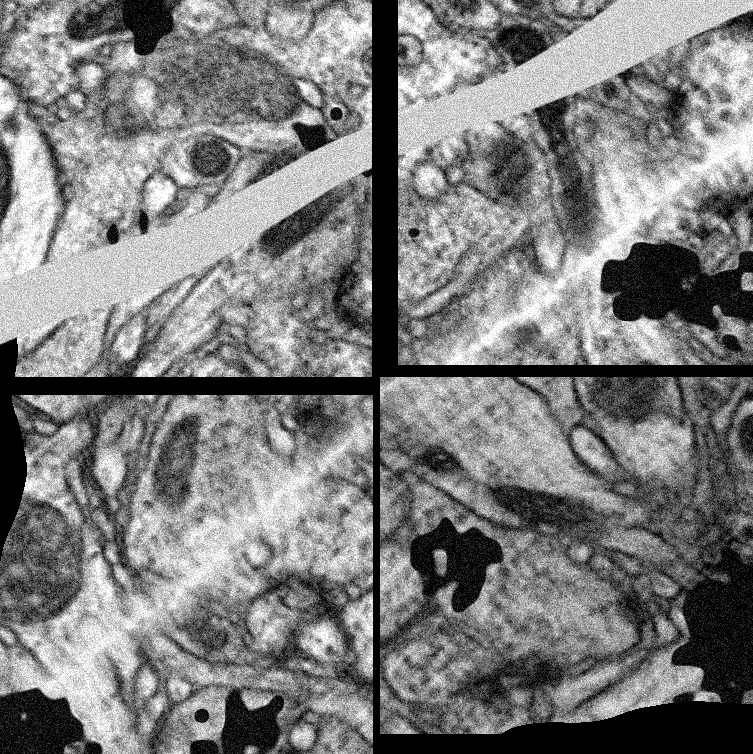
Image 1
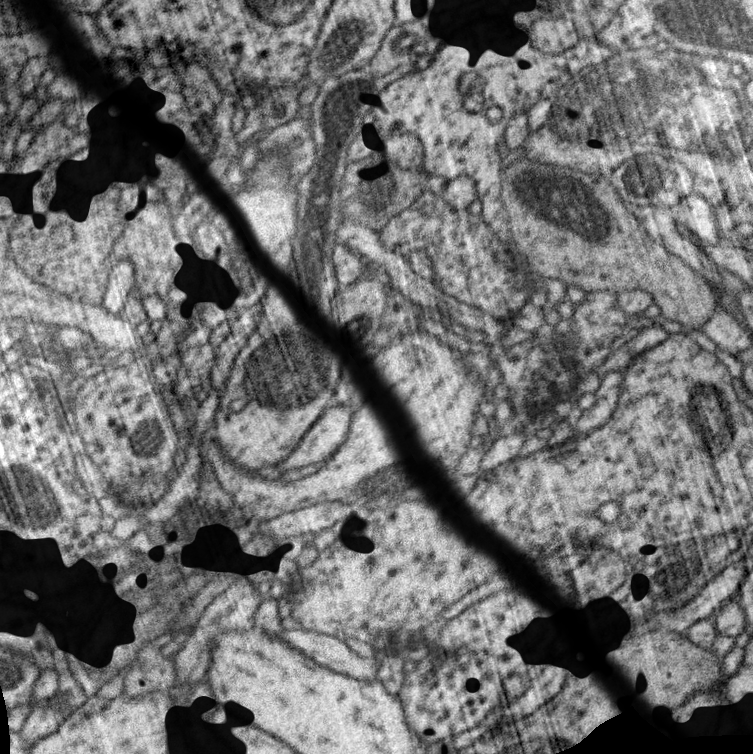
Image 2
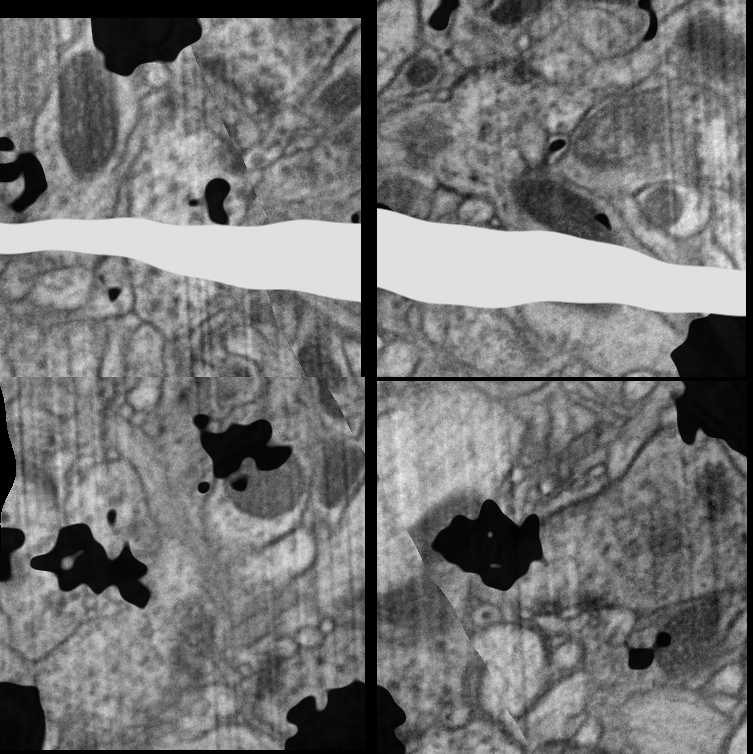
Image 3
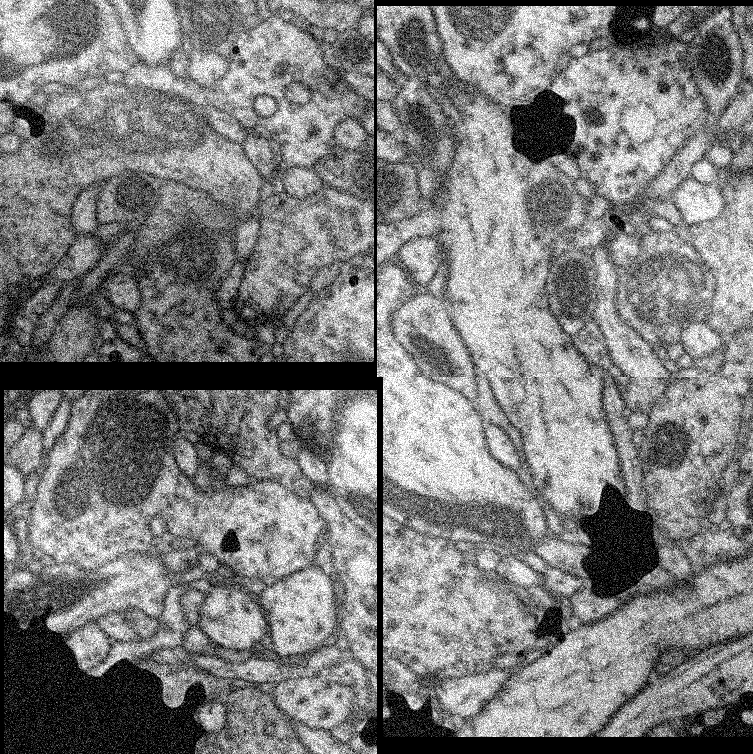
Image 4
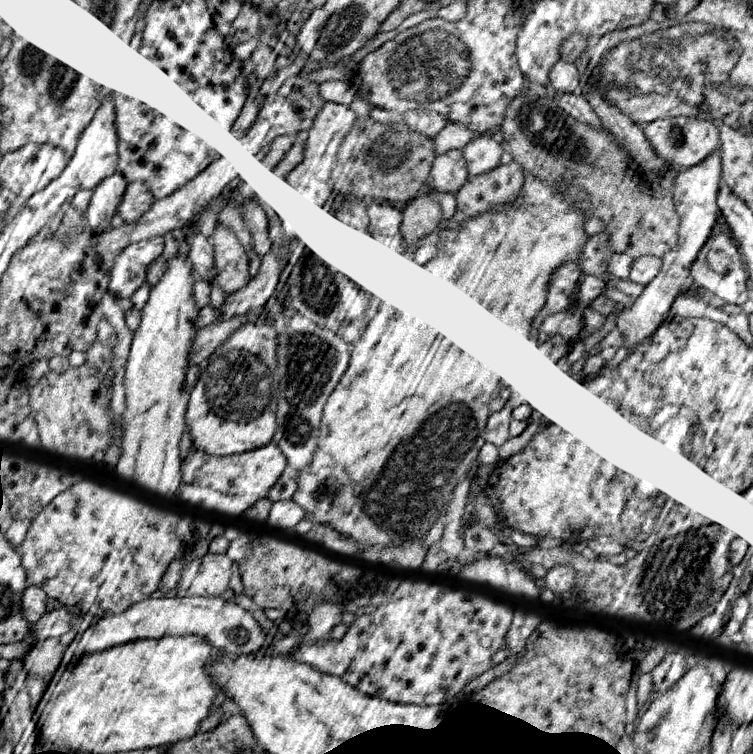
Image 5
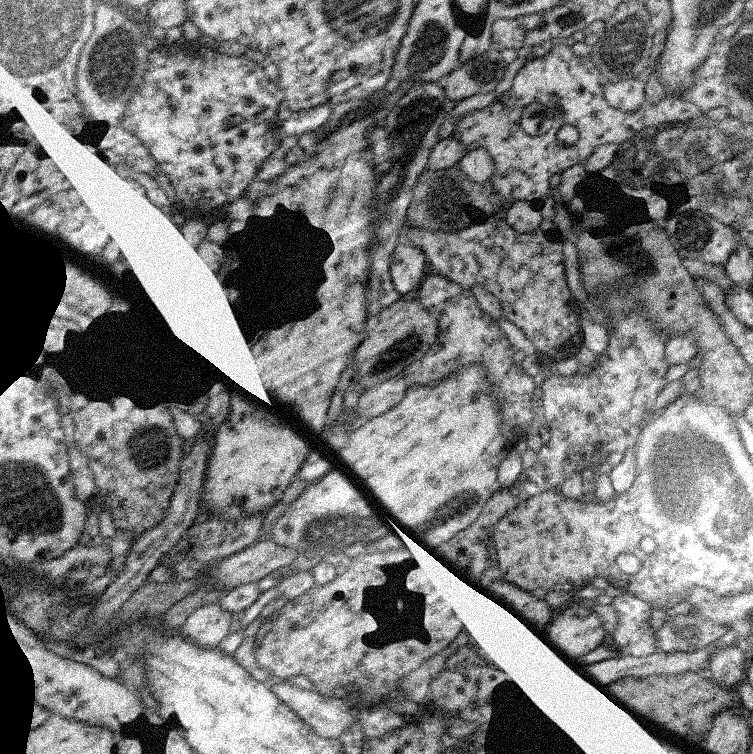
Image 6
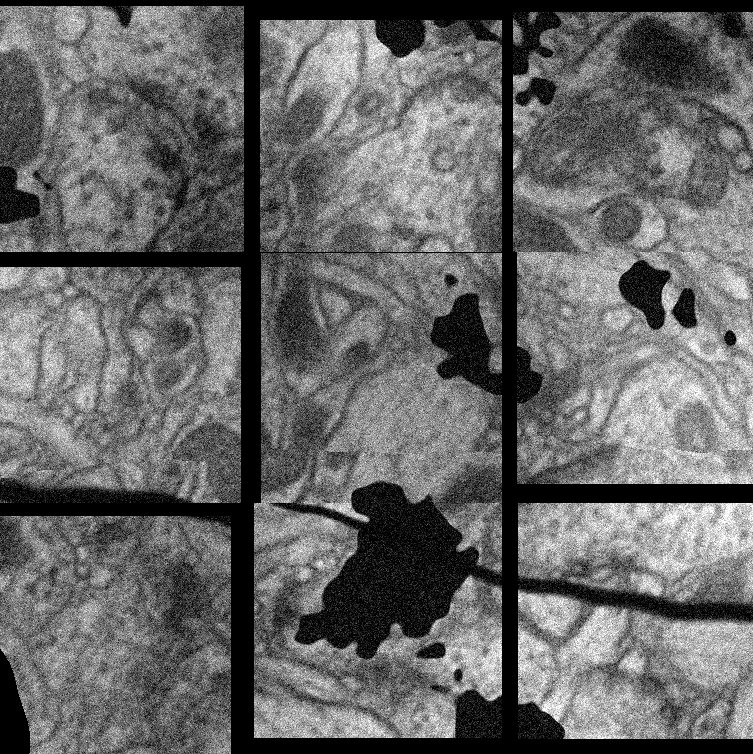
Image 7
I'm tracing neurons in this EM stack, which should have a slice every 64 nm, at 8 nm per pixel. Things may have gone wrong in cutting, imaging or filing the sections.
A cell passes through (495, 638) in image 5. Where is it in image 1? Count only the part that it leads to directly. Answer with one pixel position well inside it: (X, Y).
(434, 669)

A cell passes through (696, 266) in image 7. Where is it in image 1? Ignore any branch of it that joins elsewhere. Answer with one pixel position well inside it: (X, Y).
(158, 191)

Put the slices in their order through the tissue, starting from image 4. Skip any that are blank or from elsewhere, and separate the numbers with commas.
4, 6, 1, 2, 7, 3, 5

